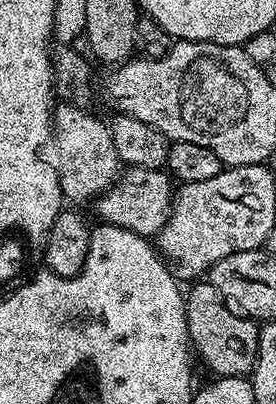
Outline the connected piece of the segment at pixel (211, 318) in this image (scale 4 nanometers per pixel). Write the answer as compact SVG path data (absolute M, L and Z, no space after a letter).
M200 283L193 284L191 289L192 297L190 293L186 301L188 339L195 356L199 360L201 357L205 367L216 377L242 377L251 374L256 366L256 352L260 342L260 329L257 322L230 311L223 300L211 301L210 298L204 297L204 289Z

